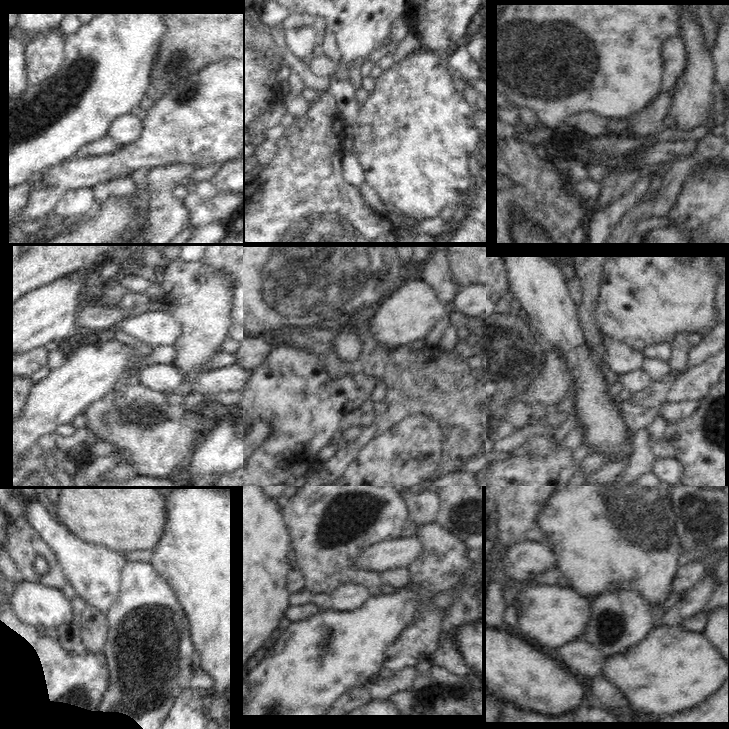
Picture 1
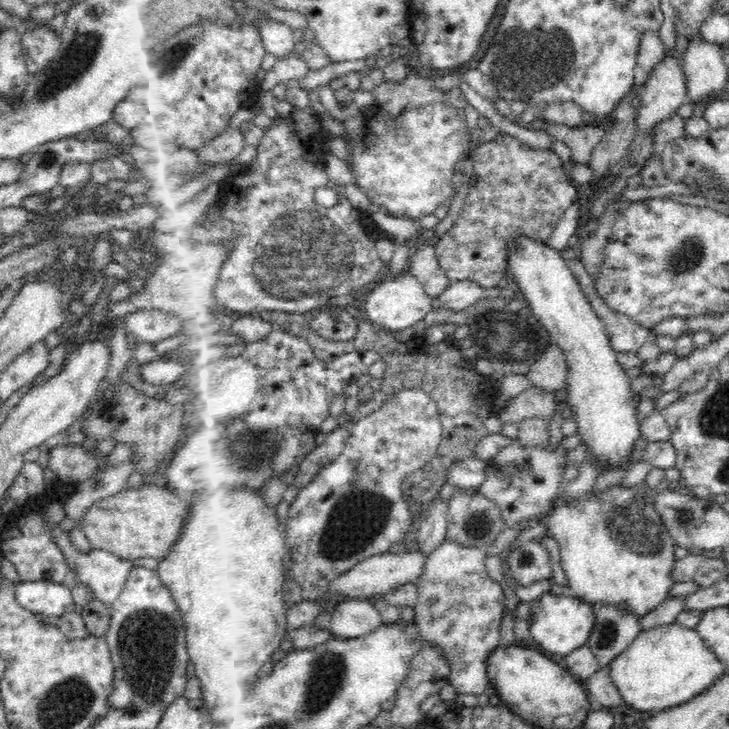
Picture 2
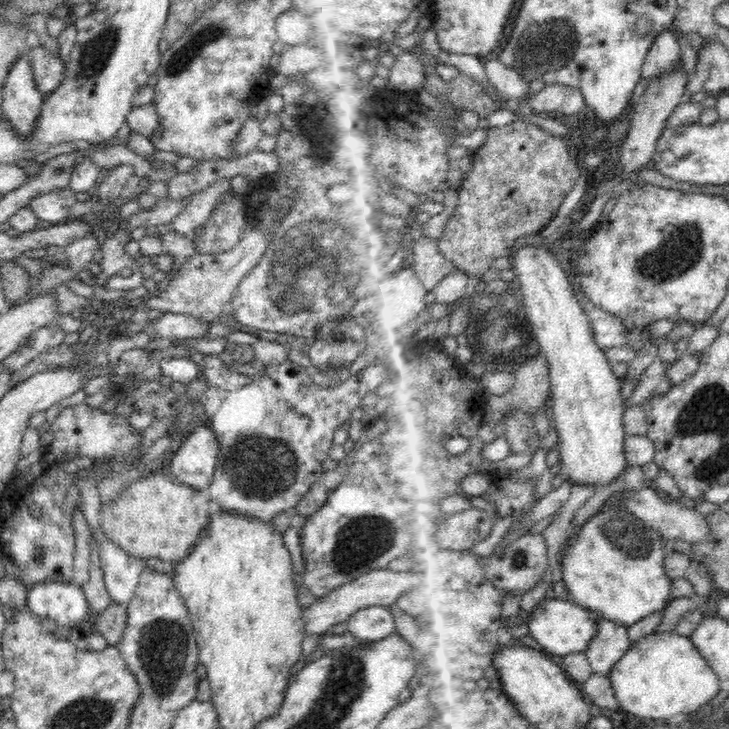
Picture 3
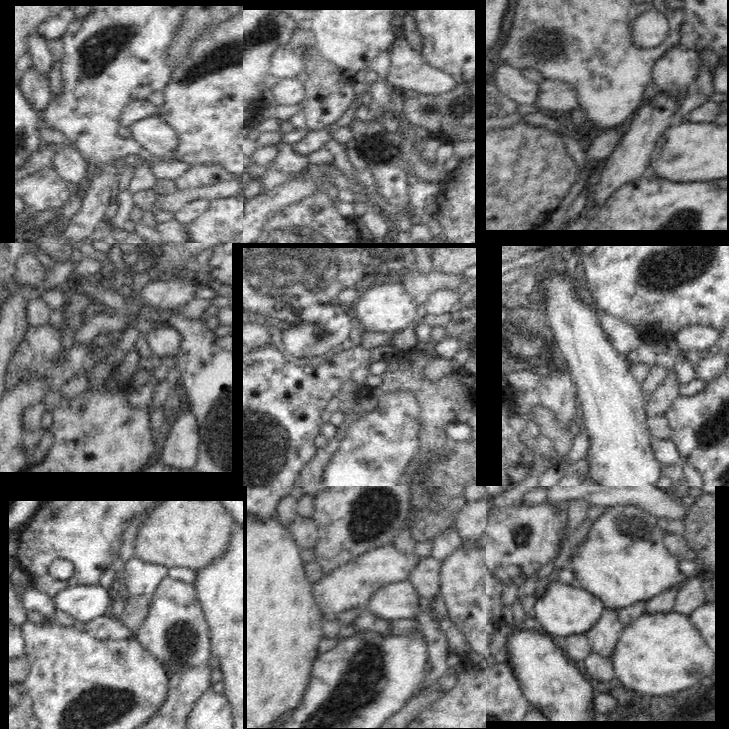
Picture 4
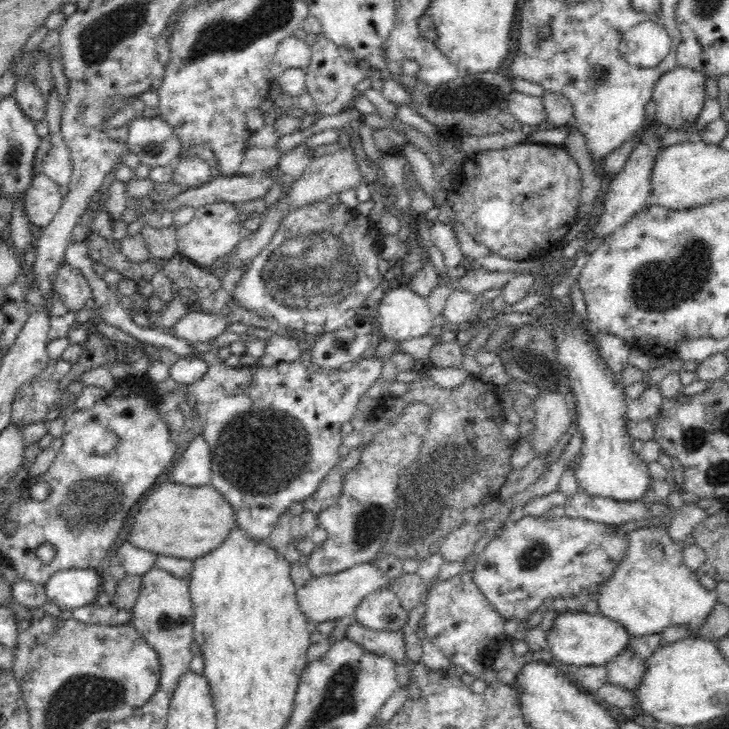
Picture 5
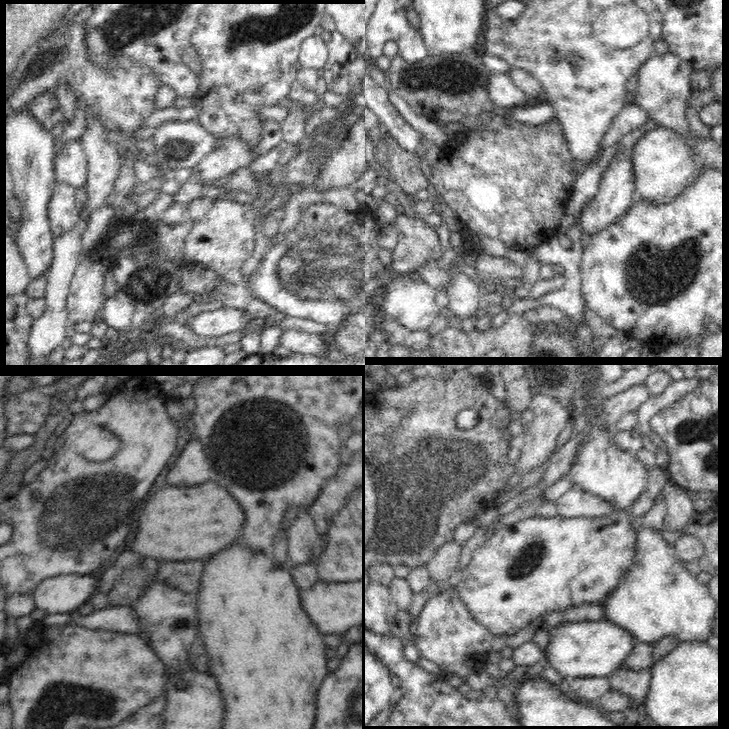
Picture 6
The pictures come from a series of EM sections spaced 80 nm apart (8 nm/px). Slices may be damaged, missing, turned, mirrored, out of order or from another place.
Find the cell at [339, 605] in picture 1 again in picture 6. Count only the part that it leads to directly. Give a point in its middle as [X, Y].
[377, 610]

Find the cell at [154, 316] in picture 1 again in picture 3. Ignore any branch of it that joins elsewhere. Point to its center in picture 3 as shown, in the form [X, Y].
[170, 326]

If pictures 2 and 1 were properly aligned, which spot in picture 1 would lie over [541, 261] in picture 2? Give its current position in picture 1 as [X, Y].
[543, 283]

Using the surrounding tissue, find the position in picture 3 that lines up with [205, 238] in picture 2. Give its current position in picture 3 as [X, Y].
[219, 252]

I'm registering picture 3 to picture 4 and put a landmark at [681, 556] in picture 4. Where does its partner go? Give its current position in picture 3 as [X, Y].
[685, 572]

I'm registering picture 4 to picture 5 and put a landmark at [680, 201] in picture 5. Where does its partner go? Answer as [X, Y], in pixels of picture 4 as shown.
[673, 176]

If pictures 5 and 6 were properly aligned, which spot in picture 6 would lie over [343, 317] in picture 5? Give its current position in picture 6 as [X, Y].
[355, 309]

